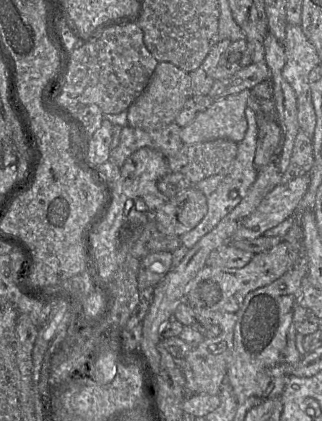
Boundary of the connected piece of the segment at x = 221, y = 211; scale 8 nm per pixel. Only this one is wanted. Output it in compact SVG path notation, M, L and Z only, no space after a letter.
M249 107L245 108L247 130L244 138L237 143L237 154L228 173L223 177L214 192L207 196L207 213L199 224L191 231L180 237L181 244L192 248L204 235L209 233L226 215L228 215L246 196L249 188L255 182L258 170L254 166L257 147L258 124L255 112Z

